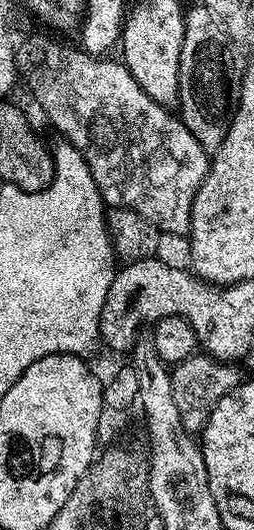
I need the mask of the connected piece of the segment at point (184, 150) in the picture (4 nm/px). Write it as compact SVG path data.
M29 37L25 41L25 46L20 46L19 49L19 69L22 74L29 73L29 85L31 88L33 88L33 93L35 96L37 96L37 101L39 104L41 104L41 109L43 112L45 112L45 117L47 120L50 121L51 124L54 125L55 128L58 129L59 132L61 132L60 136L64 138L64 140L69 141L72 143L73 146L76 147L76 149L83 155L83 159L85 162L89 164L89 170L91 171L91 175L95 179L95 183L99 187L99 191L101 192L101 200L105 202L106 206L109 207L116 207L119 209L130 209L131 211L143 215L143 219L147 219L150 223L153 224L153 226L156 229L160 229L162 234L169 235L169 233L181 233L181 235L188 234L189 232L189 224L191 223L191 207L193 206L193 200L195 199L195 195L199 191L199 187L203 183L203 179L207 175L207 171L209 170L209 163L211 160L210 154L202 147L202 145L199 143L199 139L195 139L195 135L191 135L191 131L187 131L187 127L183 122L181 121L180 116L174 115L173 117L168 108L164 105L160 105L159 103L155 103L155 99L151 99L151 95L147 95L147 91L143 91L139 87L139 83L135 83L135 79L131 75L131 71L128 67L124 65L120 60L117 61L105 61L109 59L102 59L100 56L97 55L80 55L81 57L77 55L73 55L64 61L63 58L61 58L61 53L59 50L57 50L56 45L47 37Z

